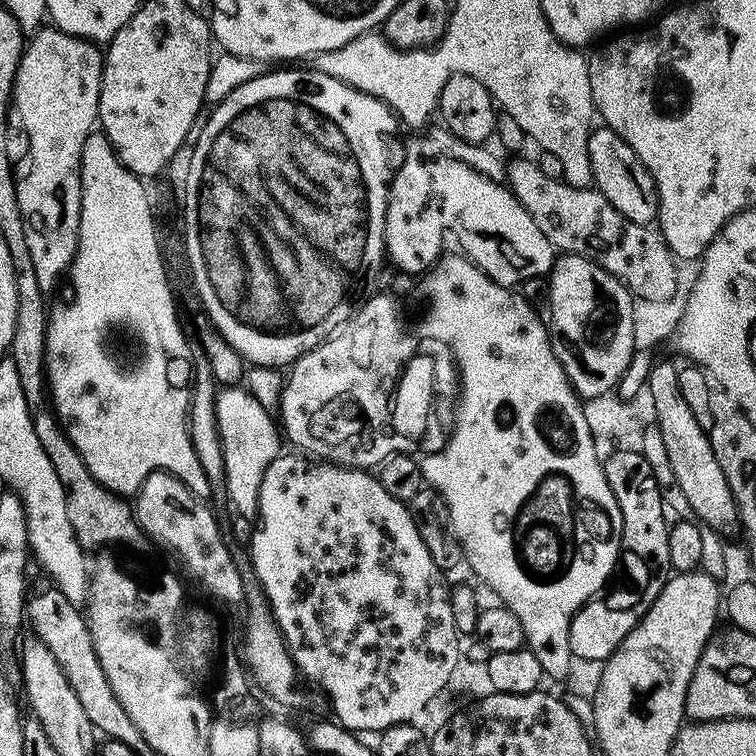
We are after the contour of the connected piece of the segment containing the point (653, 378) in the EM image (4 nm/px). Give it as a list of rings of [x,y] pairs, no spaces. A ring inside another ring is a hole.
[[[661,359],[654,364],[647,384],[654,394],[657,424],[661,428],[666,454],[669,455],[670,466],[673,468],[675,487],[686,496],[695,519],[701,525],[707,526],[711,531],[727,534],[740,523],[738,506],[734,502],[730,482],[726,482],[726,474],[722,474],[722,466],[714,455],[709,429],[701,426],[698,418],[694,418],[694,413],[690,411],[690,406],[682,395],[680,368]]]

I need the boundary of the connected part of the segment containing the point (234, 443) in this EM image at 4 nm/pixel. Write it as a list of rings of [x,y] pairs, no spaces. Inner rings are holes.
[[[225,387],[216,398],[216,417],[226,462],[226,500],[244,520],[255,521],[260,515],[260,495],[266,470],[282,454],[281,435],[272,422],[273,413],[263,408],[247,387]]]

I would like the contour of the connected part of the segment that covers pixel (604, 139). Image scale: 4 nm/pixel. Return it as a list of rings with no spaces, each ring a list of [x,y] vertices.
[[[602,126],[593,131],[589,152],[597,190],[629,221],[642,226],[653,225],[659,219],[660,195],[653,176],[634,154],[634,150],[607,126]]]

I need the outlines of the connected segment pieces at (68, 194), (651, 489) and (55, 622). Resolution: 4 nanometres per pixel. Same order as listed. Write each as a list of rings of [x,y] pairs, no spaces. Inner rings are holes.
[[[44,30],[35,37],[36,40],[27,45],[24,53],[24,61],[20,64],[20,69],[16,75],[16,91],[14,93],[14,116],[20,119],[20,124],[24,127],[24,132],[28,135],[28,148],[32,151],[32,165],[28,168],[28,173],[22,176],[18,184],[18,202],[22,210],[22,218],[26,225],[26,242],[30,246],[30,258],[34,262],[34,274],[38,278],[38,286],[46,294],[65,283],[66,277],[71,273],[72,264],[76,260],[76,255],[80,249],[80,227],[82,226],[82,154],[89,136],[93,135],[100,119],[100,91],[102,90],[102,78],[104,77],[104,61],[101,49],[95,44],[89,44],[87,40],[79,40],[73,36],[67,36],[65,32],[59,30]]]
[[[616,450],[612,454],[609,460],[607,457],[604,464],[604,473],[614,490],[614,498],[618,498],[618,506],[622,510],[624,523],[622,568],[623,571],[628,571],[628,576],[636,589],[628,588],[625,592],[609,591],[603,598],[591,600],[575,616],[572,620],[570,646],[577,661],[607,662],[619,650],[622,642],[626,642],[630,633],[644,621],[644,615],[656,605],[656,599],[668,585],[672,572],[668,537],[670,520],[664,517],[666,496],[662,491],[661,483],[656,479],[655,470],[651,468],[647,458],[640,453]]]
[[[51,586],[45,592],[40,592],[31,597],[28,601],[27,619],[30,621],[30,628],[33,628],[35,635],[58,658],[74,694],[78,694],[78,700],[82,706],[86,706],[86,714],[94,722],[97,732],[113,740],[121,740],[130,747],[139,749],[144,744],[144,738],[138,726],[130,722],[126,710],[116,701],[112,687],[106,676],[106,670],[102,670],[102,662],[96,653],[92,630],[88,626],[85,613],[79,612],[72,605],[72,600],[67,591],[59,586]]]

